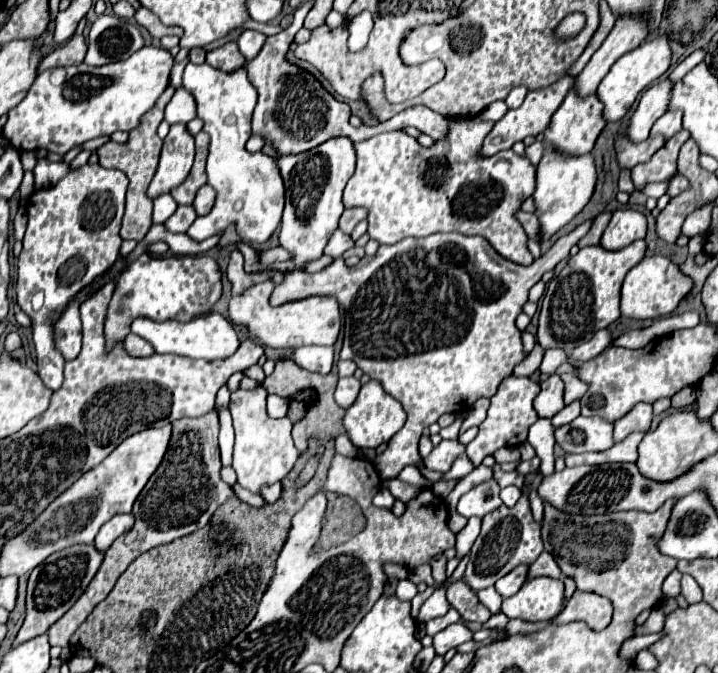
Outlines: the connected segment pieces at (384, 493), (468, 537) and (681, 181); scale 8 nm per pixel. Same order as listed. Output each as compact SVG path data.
M379 489L379 493L373 497L373 503L377 505L377 507L385 507L385 509L391 509L393 507L393 495L389 493L389 489Z
M469 519L469 523L457 533L457 559L463 559L475 543L481 529L481 519Z
M673 175L671 179L669 179L669 183L667 183L667 195L669 197L675 197L675 195L679 195L681 191L685 191L689 187L689 181L683 177L683 175Z

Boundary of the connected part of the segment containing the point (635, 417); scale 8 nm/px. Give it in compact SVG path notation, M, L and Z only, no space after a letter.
M647 403L635 405L635 409L631 409L631 413L627 413L627 417L621 417L619 421L613 423L615 441L623 441L633 431L647 431L651 425L651 417L653 417L651 405L647 405Z

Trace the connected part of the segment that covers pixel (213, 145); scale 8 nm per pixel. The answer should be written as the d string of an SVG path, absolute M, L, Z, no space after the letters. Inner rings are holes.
M187 63L185 71L183 71L183 87L195 97L197 117L203 121L203 131L211 139L209 141L209 157L207 157L207 183L217 193L213 209L207 215L197 217L193 221L193 225L189 227L187 235L195 241L203 241L207 237L217 235L225 230L227 225L233 223L243 241L265 243L277 231L277 227L281 225L285 189L283 189L283 181L281 181L275 159L271 159L269 155L265 155L261 151L249 153L245 149L245 143L251 137L251 115L253 115L253 109L255 109L255 103L257 103L257 91L253 89L253 85L247 79L247 69L243 67L243 69L235 69L235 73L223 73L219 69L209 67L207 63L203 63L203 65Z

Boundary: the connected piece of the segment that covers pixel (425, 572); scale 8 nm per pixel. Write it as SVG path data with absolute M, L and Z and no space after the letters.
M421 565L421 567L413 569L413 571L409 573L409 579L411 579L413 583L425 581L427 585L435 585L435 587L439 587L439 585L433 581L433 577L431 577L431 567L429 567L429 565Z

